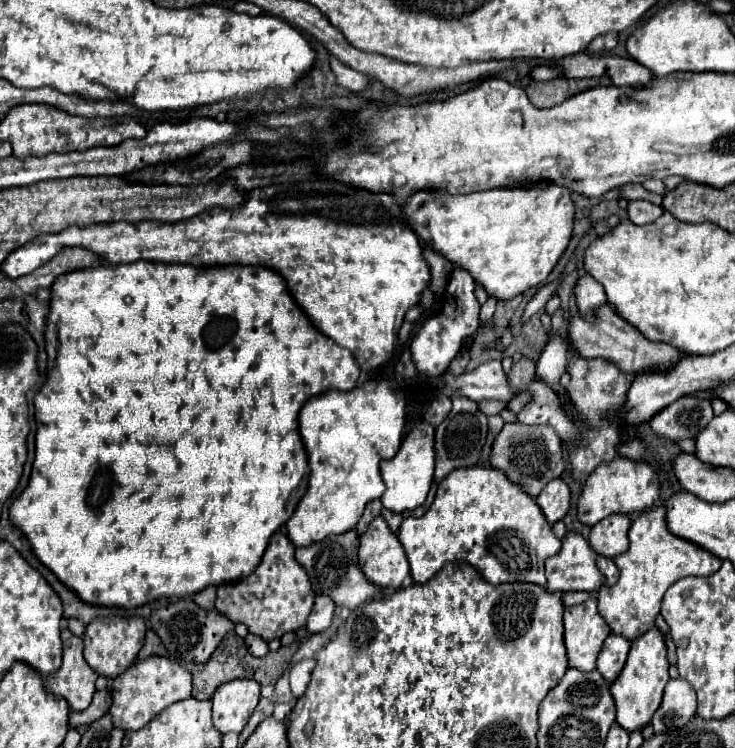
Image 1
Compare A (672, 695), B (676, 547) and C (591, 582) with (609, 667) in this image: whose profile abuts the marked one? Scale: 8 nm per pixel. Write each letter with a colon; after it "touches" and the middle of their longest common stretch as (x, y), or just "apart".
A: apart
B: touches (621, 635)
C: apart

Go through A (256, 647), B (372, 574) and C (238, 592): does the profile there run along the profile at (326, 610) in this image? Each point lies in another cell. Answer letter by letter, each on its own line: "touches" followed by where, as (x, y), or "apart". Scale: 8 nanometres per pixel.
A: apart
B: apart
C: touches (310, 611)

